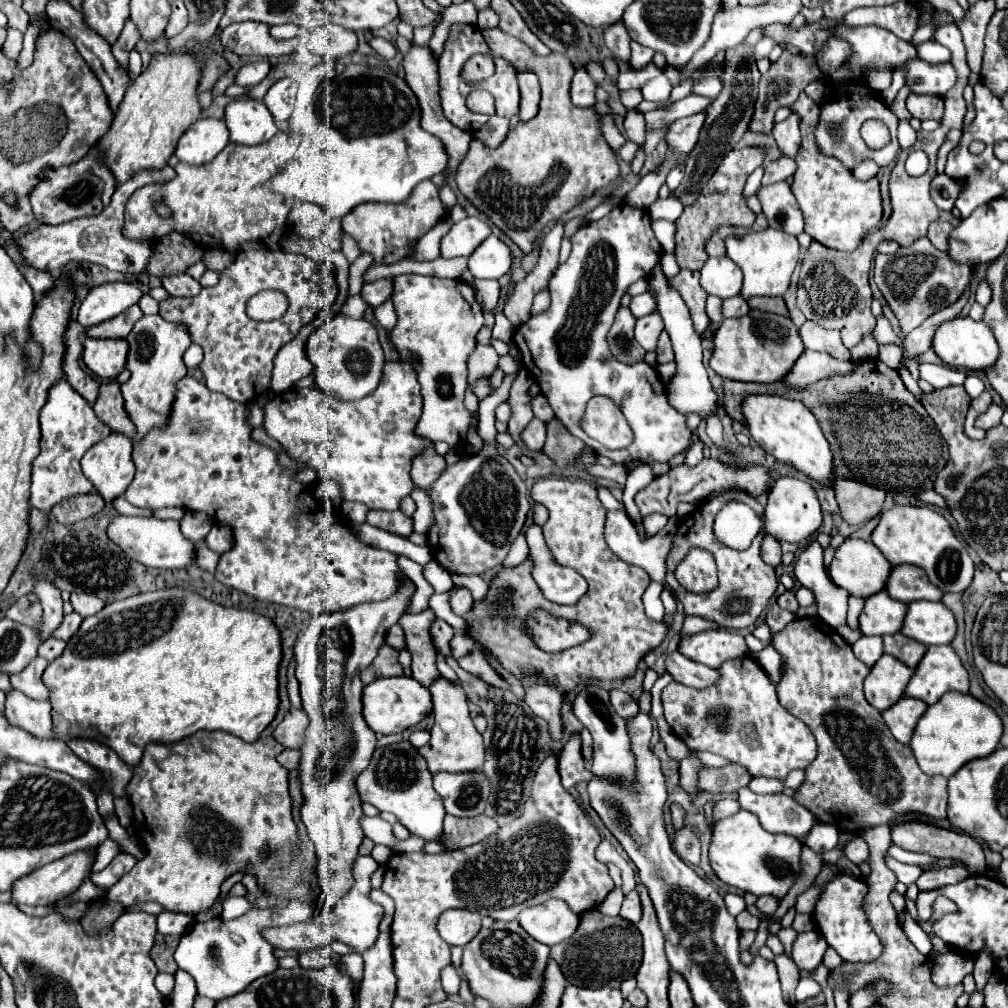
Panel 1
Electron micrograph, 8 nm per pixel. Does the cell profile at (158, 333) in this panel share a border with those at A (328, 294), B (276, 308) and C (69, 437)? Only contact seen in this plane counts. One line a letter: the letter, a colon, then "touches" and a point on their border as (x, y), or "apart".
A: touches (178, 322)
B: apart
C: apart

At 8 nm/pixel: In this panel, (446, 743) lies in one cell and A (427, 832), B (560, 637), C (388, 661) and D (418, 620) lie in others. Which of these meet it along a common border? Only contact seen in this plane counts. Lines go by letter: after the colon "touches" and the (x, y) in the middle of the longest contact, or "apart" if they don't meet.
A: touches (425, 761)
B: apart
C: apart
D: touches (434, 681)

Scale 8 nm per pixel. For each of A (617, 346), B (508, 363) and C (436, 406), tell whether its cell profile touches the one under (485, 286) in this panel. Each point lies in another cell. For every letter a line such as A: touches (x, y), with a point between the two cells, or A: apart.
A: apart
B: apart
C: touches (477, 299)

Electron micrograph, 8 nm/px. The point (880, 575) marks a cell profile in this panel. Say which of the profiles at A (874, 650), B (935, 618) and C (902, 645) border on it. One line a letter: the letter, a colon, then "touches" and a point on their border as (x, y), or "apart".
A: apart
B: apart
C: apart

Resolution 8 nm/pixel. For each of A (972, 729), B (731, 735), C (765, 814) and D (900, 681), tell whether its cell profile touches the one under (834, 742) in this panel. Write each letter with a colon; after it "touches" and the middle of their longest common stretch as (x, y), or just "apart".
A: touches (921, 768)
B: touches (801, 721)
C: touches (804, 807)
D: touches (865, 696)

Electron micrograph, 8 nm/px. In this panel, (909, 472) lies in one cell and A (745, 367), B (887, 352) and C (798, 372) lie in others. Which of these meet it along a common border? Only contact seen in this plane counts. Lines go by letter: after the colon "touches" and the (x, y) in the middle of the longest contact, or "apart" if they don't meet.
A: touches (752, 382)
B: touches (885, 364)
C: touches (820, 379)

